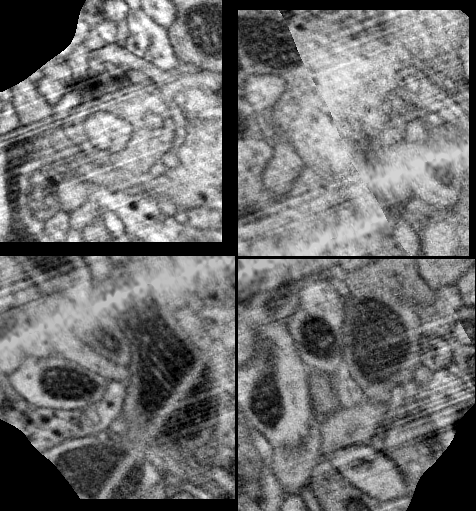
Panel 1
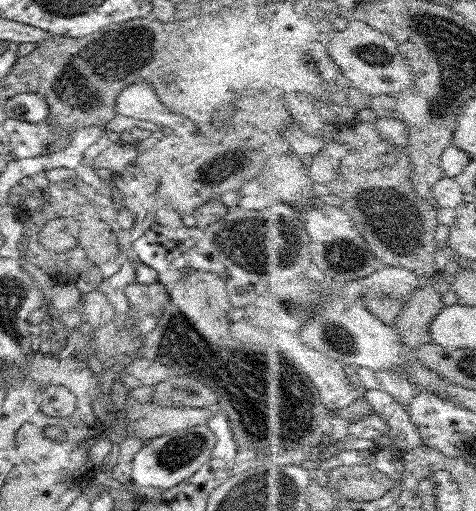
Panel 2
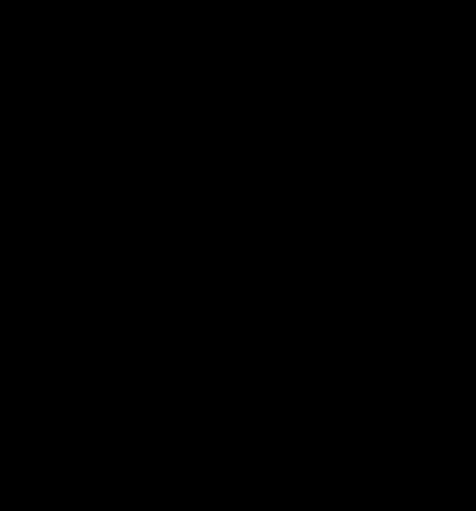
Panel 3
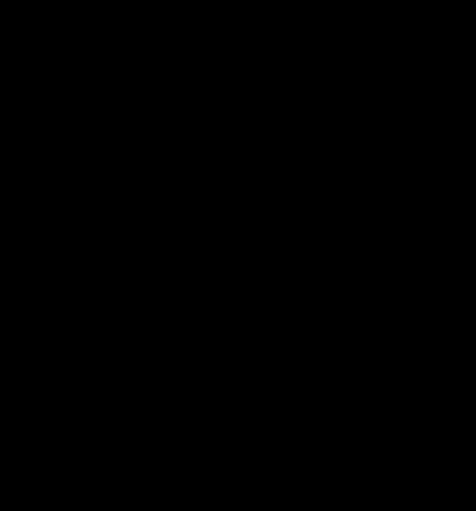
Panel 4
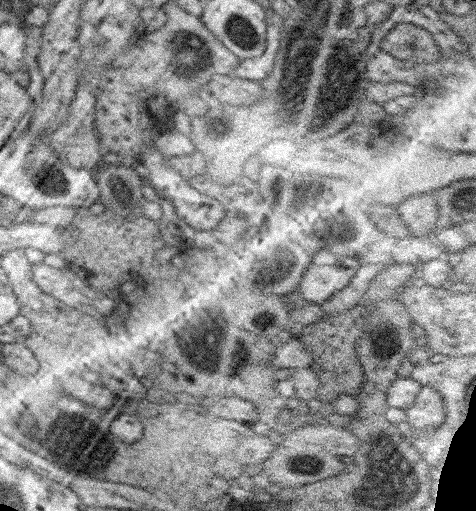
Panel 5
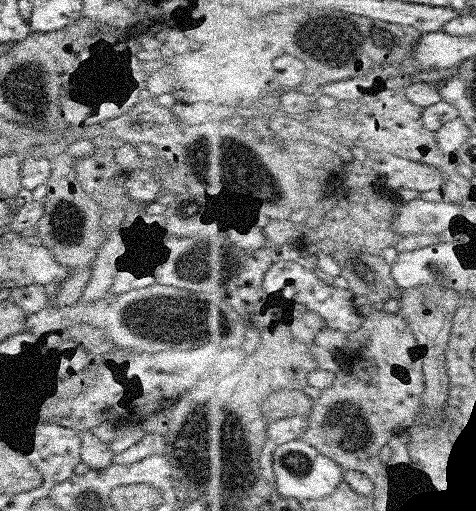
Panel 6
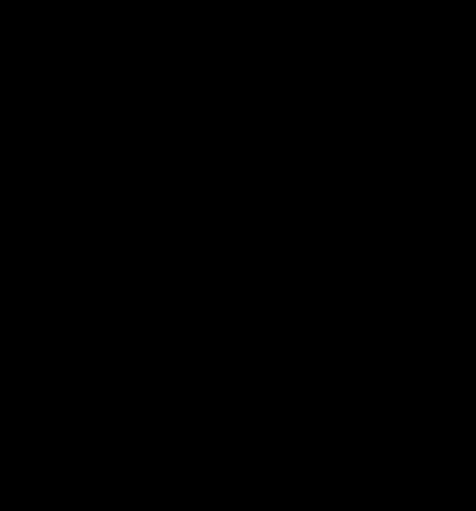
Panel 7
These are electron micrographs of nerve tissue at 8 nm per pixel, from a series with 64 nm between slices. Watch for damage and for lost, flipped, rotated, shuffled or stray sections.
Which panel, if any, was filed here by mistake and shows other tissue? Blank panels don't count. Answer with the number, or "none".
none

